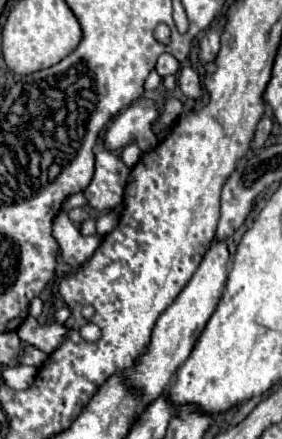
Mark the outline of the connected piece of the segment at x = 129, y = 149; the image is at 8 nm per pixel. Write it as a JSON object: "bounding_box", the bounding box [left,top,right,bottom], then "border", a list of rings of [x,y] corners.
{"bounding_box":[121,142,142,168],"border":[[[134,142],[128,144],[123,148],[121,152],[121,158],[123,162],[129,167],[132,168],[138,163],[142,155],[142,151],[138,145]]]}

